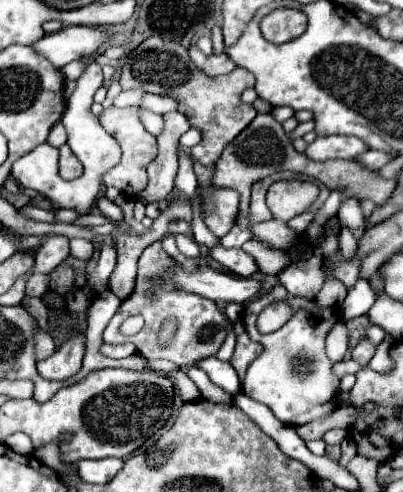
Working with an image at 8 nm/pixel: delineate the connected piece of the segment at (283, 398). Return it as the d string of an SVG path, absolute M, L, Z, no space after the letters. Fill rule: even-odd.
M277 282L267 294L251 300L243 310L243 324L251 340L261 342L263 352L251 362L243 380L243 392L247 390L247 396L265 404L277 420L289 426L309 424L333 412L337 408L337 394L341 390L339 378L333 374L335 362L329 360L329 356L325 354L325 338L331 332L331 328L339 322L339 318L341 316L337 306L321 308L313 298L291 296L281 282ZM273 300L287 300L295 308L295 316L277 332L261 334L255 328L255 320L259 312Z

